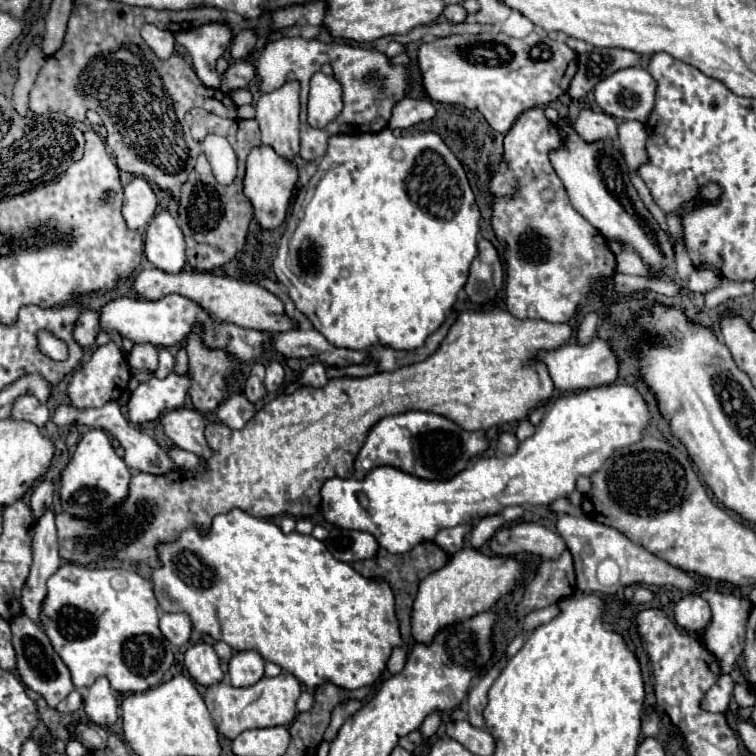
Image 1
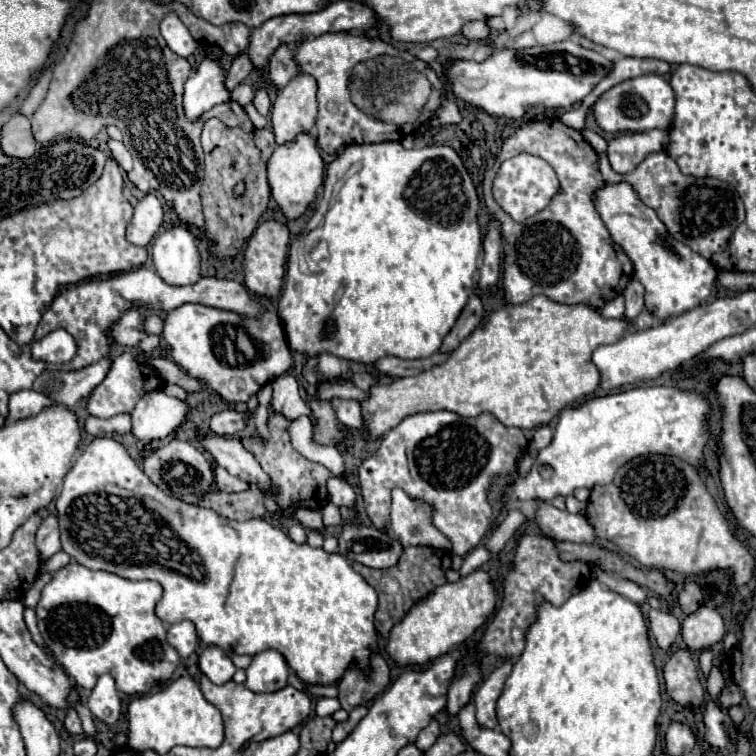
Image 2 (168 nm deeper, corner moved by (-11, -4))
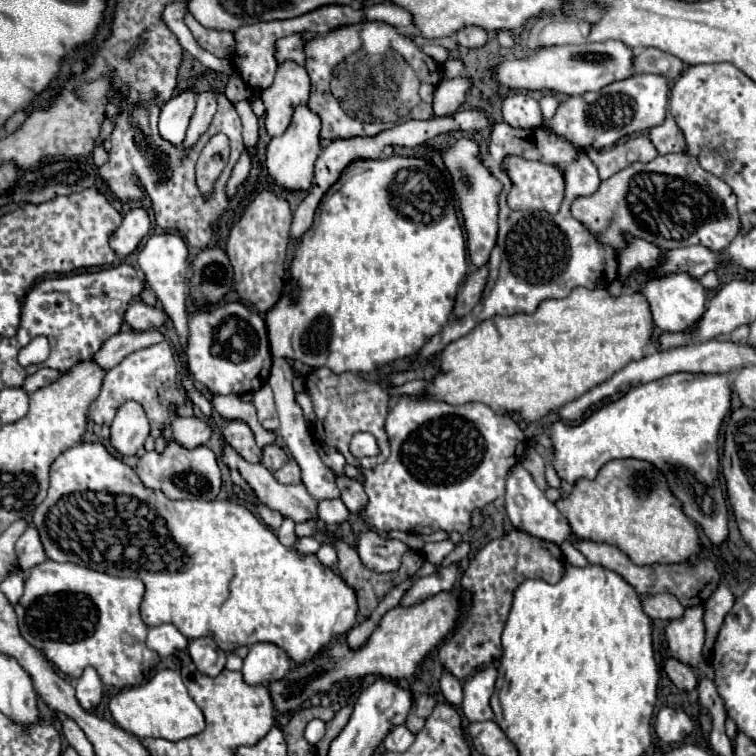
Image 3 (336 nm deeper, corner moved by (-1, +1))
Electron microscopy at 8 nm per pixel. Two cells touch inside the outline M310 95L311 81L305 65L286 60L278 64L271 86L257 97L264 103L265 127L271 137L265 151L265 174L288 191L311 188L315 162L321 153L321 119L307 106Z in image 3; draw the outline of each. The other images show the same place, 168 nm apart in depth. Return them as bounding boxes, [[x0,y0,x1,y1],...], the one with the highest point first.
[[257,60,311,136],[265,103,321,191]]

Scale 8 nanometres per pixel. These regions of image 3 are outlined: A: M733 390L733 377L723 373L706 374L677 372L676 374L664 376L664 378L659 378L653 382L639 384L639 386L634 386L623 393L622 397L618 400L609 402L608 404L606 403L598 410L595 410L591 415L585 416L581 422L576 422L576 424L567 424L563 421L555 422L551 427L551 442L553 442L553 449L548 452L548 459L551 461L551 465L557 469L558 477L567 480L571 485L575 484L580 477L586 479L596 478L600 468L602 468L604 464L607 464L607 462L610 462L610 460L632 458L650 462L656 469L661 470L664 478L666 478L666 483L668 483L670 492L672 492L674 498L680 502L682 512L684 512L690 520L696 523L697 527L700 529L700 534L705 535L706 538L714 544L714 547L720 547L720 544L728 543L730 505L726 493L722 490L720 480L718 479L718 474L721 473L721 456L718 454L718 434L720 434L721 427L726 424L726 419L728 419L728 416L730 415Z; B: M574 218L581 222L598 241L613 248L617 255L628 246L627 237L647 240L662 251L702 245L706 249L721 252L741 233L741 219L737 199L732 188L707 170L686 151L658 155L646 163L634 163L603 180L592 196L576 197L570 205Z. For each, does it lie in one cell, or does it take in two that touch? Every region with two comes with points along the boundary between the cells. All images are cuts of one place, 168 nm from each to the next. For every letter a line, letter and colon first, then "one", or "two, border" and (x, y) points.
A: one
B: one

